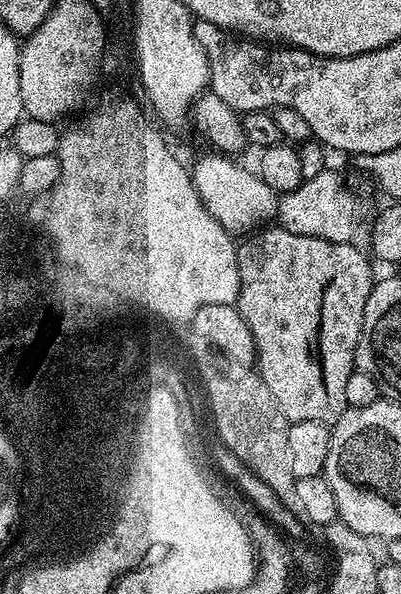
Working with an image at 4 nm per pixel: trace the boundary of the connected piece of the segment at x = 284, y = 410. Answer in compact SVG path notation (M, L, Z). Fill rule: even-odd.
M278 226L264 227L244 240L235 254L239 275L237 307L253 336L259 376L269 386L269 394L277 398L277 406L288 422L334 426L348 409L345 386L349 374L356 371L355 347L361 338L365 302L369 302L373 283L372 261L354 243L338 244L293 234Z

